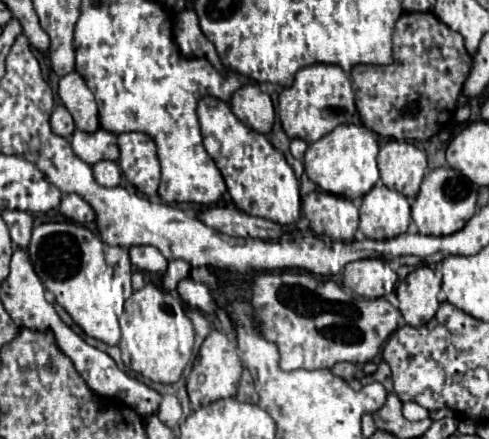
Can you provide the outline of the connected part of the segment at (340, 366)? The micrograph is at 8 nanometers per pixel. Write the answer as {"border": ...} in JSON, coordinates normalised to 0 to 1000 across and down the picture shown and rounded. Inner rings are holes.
{"border":[[[691,825],[687,834],[679,834],[679,847],[703,866],[720,866],[724,847],[728,847],[728,829],[720,825]]]}

